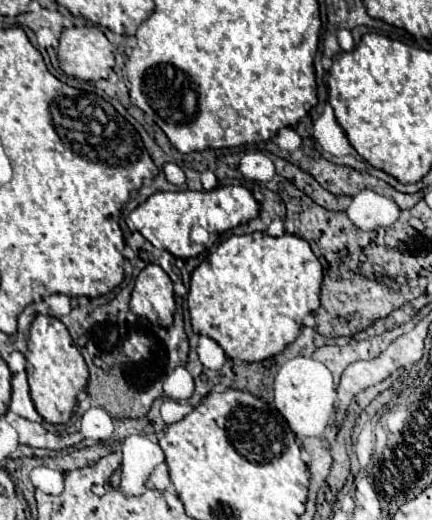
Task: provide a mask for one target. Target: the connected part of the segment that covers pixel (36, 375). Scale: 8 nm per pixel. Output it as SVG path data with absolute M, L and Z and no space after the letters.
M36 316L30 326L30 336L27 338L28 352L26 352L26 372L30 384L30 396L38 410L38 414L50 424L68 422L74 406L76 396L80 390L86 388L88 382L88 366L74 346L68 328L54 316Z

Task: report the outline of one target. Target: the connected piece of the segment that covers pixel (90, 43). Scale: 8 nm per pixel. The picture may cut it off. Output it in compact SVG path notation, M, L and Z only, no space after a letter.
M72 26L60 34L58 62L64 74L80 80L102 80L114 68L110 40L96 26Z

